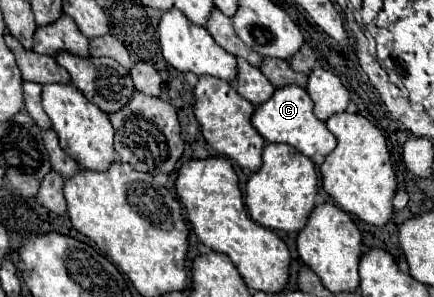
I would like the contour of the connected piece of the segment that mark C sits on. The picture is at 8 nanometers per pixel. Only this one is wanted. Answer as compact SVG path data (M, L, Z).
M286 85L278 91L274 91L274 95L266 103L256 107L252 125L266 139L266 143L292 145L296 151L300 151L306 157L312 157L316 153L326 157L336 147L336 137L328 131L324 121L316 119L316 115L312 113L312 107L314 105L312 105L312 99L308 97L306 89L302 89L298 85Z

